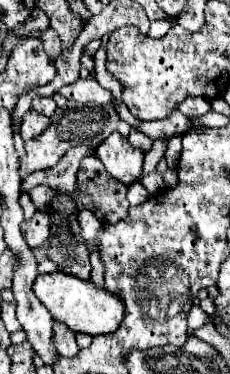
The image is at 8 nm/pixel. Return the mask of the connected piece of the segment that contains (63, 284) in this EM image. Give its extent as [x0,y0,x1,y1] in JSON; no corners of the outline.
[32,271,124,335]

